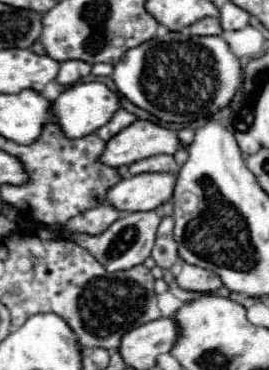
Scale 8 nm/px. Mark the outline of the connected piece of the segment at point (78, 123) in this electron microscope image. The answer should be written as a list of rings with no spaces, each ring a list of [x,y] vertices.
[[[82,82],[82,84],[74,84],[74,86],[66,88],[60,94],[60,98],[52,104],[52,114],[54,114],[56,122],[62,126],[66,136],[82,138],[82,136],[88,136],[88,134],[96,132],[98,128],[102,128],[114,116],[114,112],[118,108],[120,108],[120,100],[106,84]]]

